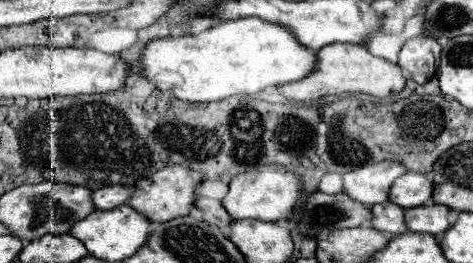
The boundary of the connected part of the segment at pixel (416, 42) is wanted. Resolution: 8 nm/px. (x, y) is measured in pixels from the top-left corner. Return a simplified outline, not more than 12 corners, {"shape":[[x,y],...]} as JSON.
{"shape":[[436,37],[404,43],[398,65],[416,81],[436,75]]}

